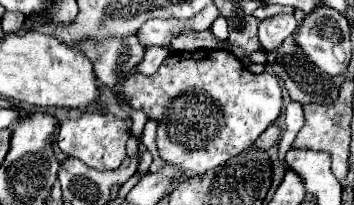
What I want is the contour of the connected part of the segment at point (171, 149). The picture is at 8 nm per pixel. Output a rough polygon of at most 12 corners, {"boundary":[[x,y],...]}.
{"boundary":[[230,50],[174,52],[120,96],[160,122],[160,158],[204,174],[282,110]]}

